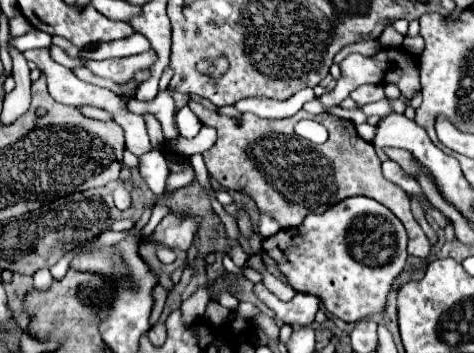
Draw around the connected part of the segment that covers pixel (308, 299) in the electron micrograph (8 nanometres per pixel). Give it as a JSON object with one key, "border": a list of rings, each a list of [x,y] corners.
{"border":[[[262,283],[254,286],[254,293],[267,306],[275,312],[275,316],[291,326],[309,326],[315,320],[315,314],[319,310],[319,298],[311,294],[295,294],[293,300],[283,302],[267,290]]]}

